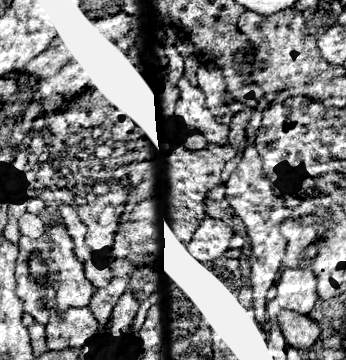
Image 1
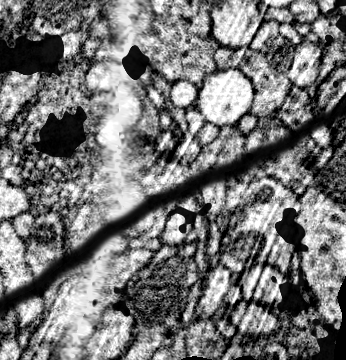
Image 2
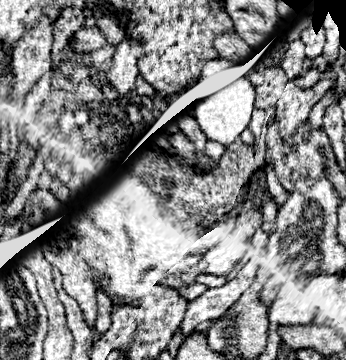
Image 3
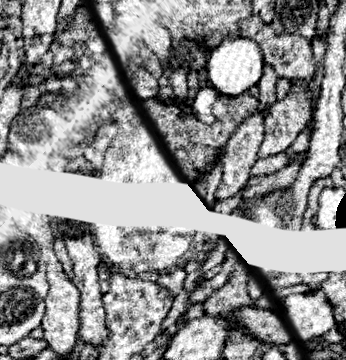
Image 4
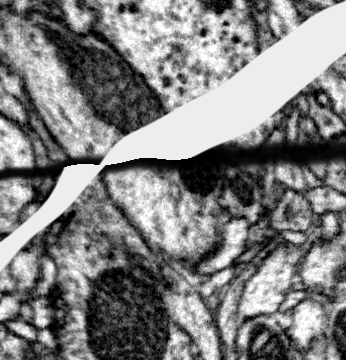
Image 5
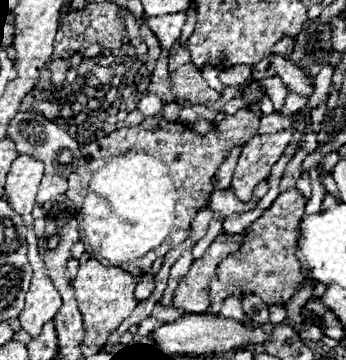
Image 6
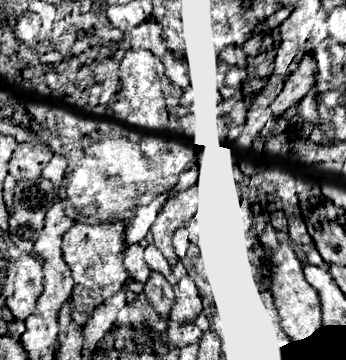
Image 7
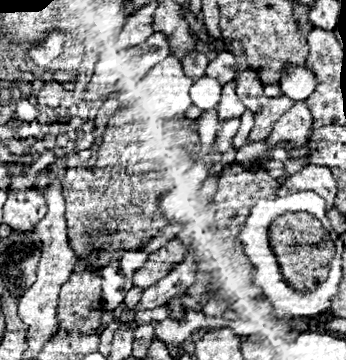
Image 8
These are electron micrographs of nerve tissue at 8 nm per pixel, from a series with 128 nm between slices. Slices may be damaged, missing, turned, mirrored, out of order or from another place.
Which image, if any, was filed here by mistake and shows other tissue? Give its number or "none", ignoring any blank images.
5

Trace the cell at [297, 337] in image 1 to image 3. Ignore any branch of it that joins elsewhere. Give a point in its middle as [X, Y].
[296, 339]

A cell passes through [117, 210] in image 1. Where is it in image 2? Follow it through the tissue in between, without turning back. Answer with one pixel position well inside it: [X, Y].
[45, 250]

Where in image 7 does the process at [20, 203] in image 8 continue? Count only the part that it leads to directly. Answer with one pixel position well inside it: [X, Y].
[26, 163]

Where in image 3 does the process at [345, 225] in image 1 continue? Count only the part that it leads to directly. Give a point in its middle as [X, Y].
[304, 245]

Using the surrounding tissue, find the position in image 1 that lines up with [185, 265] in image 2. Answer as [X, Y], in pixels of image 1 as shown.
[227, 268]

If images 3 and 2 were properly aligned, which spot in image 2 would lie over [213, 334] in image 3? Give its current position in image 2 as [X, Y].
[137, 300]

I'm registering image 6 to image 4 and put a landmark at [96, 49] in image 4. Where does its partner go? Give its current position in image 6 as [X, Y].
[93, 72]

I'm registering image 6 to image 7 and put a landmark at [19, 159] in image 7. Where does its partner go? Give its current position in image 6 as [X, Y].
[44, 176]

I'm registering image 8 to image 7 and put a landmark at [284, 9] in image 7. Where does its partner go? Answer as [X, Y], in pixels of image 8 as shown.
[250, 38]

